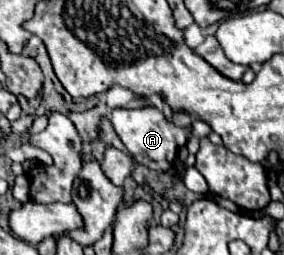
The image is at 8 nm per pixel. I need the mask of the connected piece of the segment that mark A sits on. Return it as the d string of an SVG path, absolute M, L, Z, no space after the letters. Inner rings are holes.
M143 107L143 109L113 109L111 123L129 149L129 153L145 167L153 171L167 171L167 163L173 163L177 149L187 143L191 137L191 129L181 129L173 123L169 123L165 117L161 117L161 111L155 107Z

